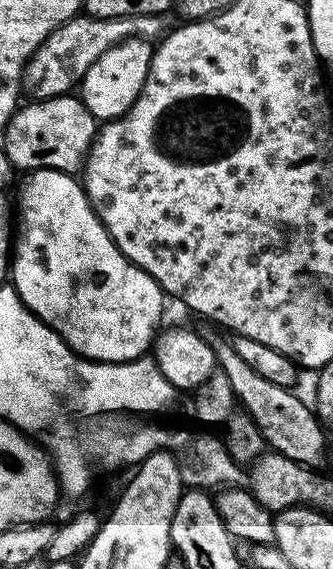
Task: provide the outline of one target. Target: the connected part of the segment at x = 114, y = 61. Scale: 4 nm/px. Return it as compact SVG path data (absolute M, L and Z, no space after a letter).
M129 38L126 42L116 44L88 68L88 72L80 83L80 99L88 112L97 120L113 120L121 118L130 110L146 83L150 71L150 55L152 46L149 41L141 38Z

